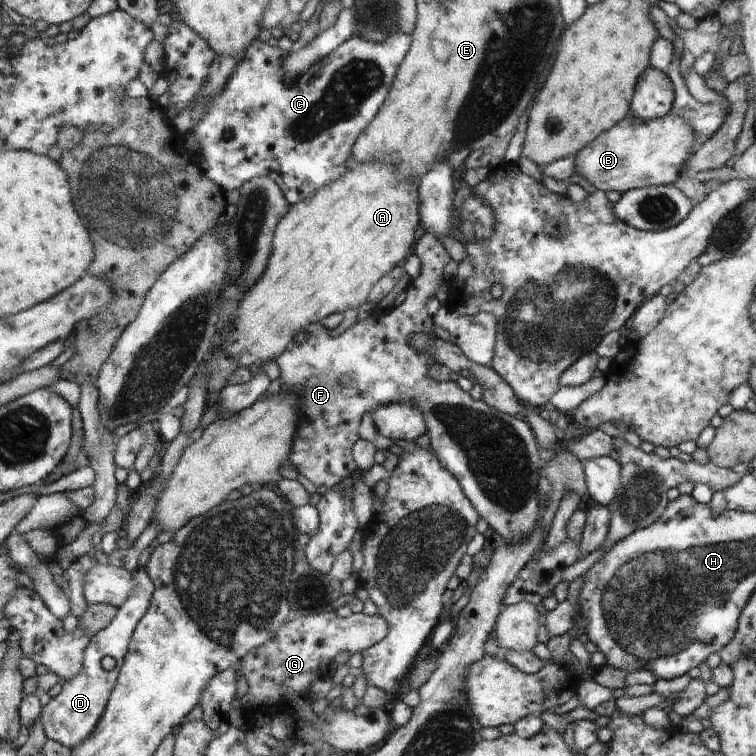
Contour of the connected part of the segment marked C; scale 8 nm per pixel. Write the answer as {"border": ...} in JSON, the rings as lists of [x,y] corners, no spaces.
{"border":[[[401,32],[386,37],[382,43],[354,35],[302,76],[284,80],[280,62],[288,51],[272,47],[265,37],[254,40],[223,92],[209,103],[206,115],[192,130],[200,143],[198,156],[207,178],[228,191],[240,189],[254,178],[268,178],[277,184],[284,199],[292,206],[346,176],[345,160],[351,156],[358,136],[385,102],[409,49],[411,36]]]}

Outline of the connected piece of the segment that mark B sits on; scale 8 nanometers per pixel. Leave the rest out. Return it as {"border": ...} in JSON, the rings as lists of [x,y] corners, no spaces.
{"border":[[[670,113],[644,123],[629,114],[575,155],[574,173],[586,178],[598,191],[618,191],[621,195],[633,189],[670,185],[681,175],[686,159],[694,154],[695,142],[690,123],[678,115]]]}

